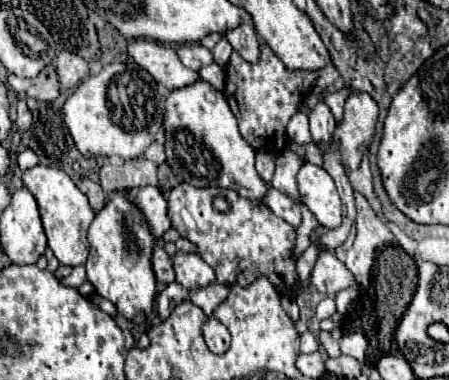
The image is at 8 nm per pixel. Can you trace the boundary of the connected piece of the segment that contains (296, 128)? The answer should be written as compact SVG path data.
M297 112L289 120L289 124L287 124L287 136L291 140L295 140L297 144L311 142L311 132L309 132L309 122L307 122L307 114L305 112Z

